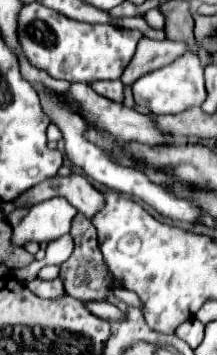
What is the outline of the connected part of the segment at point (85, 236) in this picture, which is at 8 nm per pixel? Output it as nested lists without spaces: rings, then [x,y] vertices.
[[[76,214],[72,220],[72,230],[70,230],[76,248],[72,252],[72,256],[62,264],[62,272],[60,278],[64,280],[64,286],[68,290],[70,296],[78,298],[78,300],[106,300],[110,292],[114,292],[114,288],[110,286],[110,276],[106,274],[104,262],[102,262],[102,254],[98,250],[98,242],[96,242],[96,228],[92,226],[92,222],[88,218],[84,218],[84,214]]]

